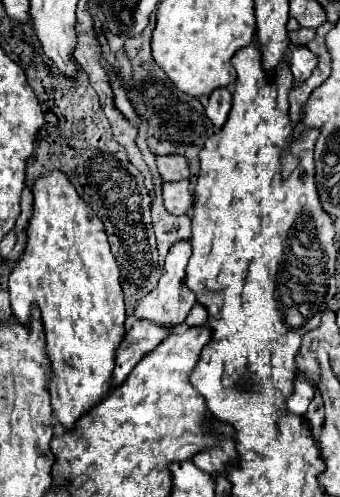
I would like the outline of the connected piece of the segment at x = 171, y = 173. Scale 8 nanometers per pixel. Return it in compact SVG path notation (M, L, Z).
M165 155L157 157L157 167L163 177L163 181L181 181L189 179L189 159L183 155Z

